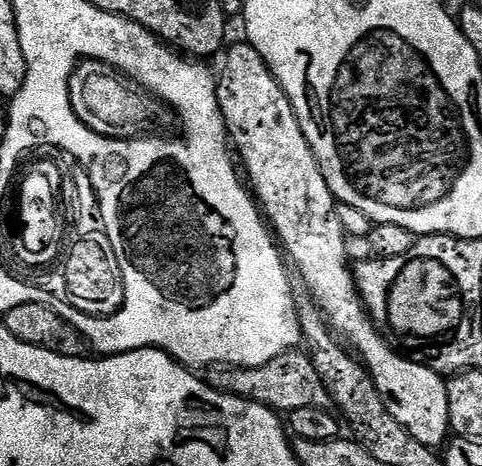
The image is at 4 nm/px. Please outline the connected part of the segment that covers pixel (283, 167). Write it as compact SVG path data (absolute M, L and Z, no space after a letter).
M248 43L231 45L224 50L225 66L222 67L221 73L219 69L219 76L216 78L217 102L225 120L228 140L239 161L241 156L241 161L245 164L250 179L253 180L252 190L268 224L275 232L280 248L287 254L290 262L293 260L297 264L297 269L305 280L302 281L304 288L308 289L313 300L317 302L317 308L324 313L329 328L346 346L355 350L356 356L369 370L390 415L409 432L410 437L419 439L419 443L423 443L428 449L440 450L451 437L446 378L419 363L410 361L408 356L402 355L392 344L389 346L381 338L384 336L373 324L373 318L362 305L357 282L353 279L351 262L345 250L347 234L337 218L337 205L333 192L329 190L323 179L323 171L303 135L303 127L295 115L292 103L289 102L289 96L267 67L263 55L259 55L259 51L255 51L253 45Z

